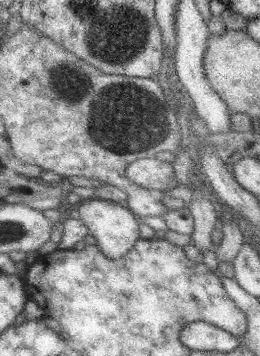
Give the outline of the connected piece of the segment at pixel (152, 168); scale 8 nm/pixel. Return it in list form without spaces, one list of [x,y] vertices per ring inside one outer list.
[[[157,157],[135,160],[127,166],[125,173],[133,184],[156,194],[171,191],[180,185],[173,163],[158,160]]]

